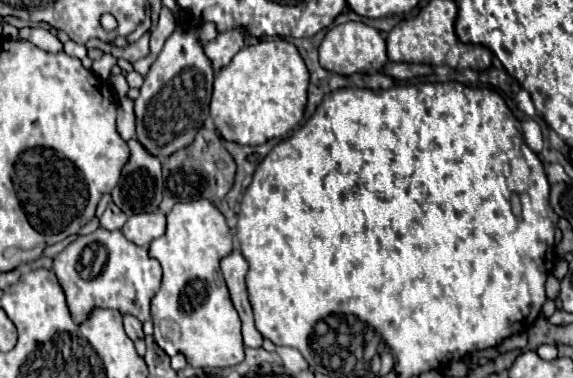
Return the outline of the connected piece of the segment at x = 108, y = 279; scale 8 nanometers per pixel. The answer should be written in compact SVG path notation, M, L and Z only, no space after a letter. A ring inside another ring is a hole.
M98 228L92 234L80 236L70 246L66 246L58 256L54 256L54 268L52 270L56 272L58 282L60 282L60 286L66 292L66 300L68 300L72 318L76 322L86 320L90 310L96 308L96 306L100 306L100 308L114 308L120 314L132 314L140 322L146 322L146 320L152 318L150 304L152 304L152 298L156 296L156 290L160 288L160 282L162 282L160 264L154 258L150 258L146 246L136 246L136 244L128 242L120 230L108 232L104 228Z

